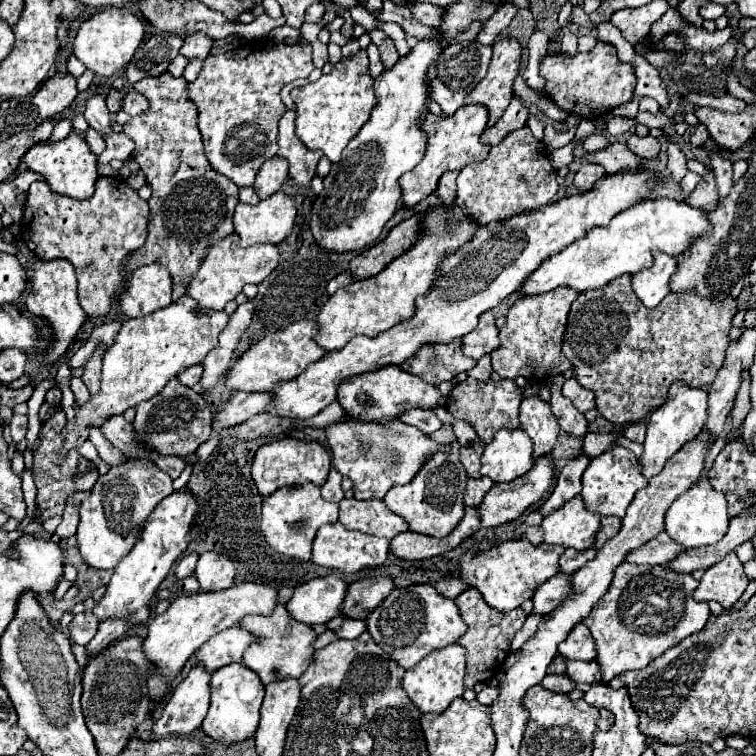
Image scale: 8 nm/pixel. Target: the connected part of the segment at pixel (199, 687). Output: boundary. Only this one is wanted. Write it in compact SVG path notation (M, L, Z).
M203 666L191 668L189 676L171 692L163 718L155 720L153 724L153 734L169 738L187 736L197 730L209 710L209 680L211 676L203 670Z

